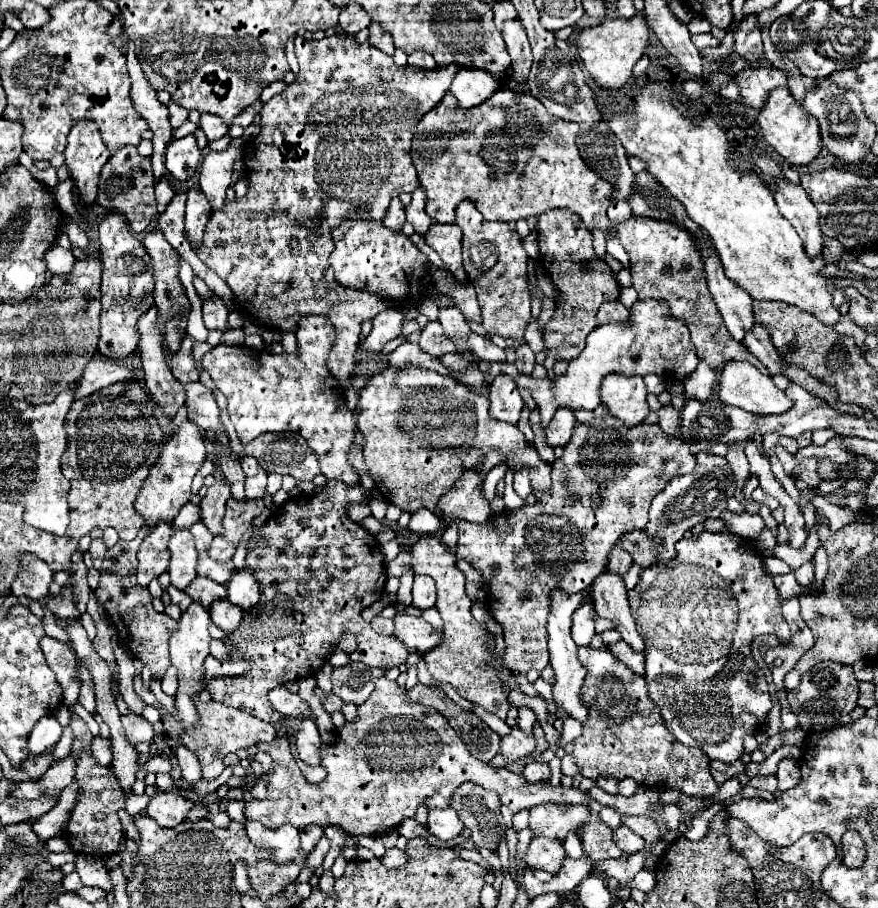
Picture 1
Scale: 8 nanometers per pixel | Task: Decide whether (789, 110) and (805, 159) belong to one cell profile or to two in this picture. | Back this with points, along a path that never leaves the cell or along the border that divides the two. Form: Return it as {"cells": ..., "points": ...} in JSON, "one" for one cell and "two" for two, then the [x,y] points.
{"cells":"one","points":[[794,145]]}

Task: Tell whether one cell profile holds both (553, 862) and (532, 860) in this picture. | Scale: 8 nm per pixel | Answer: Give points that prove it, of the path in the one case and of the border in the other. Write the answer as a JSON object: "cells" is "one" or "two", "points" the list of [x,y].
{"cells":"one","points":[[543,859]]}

